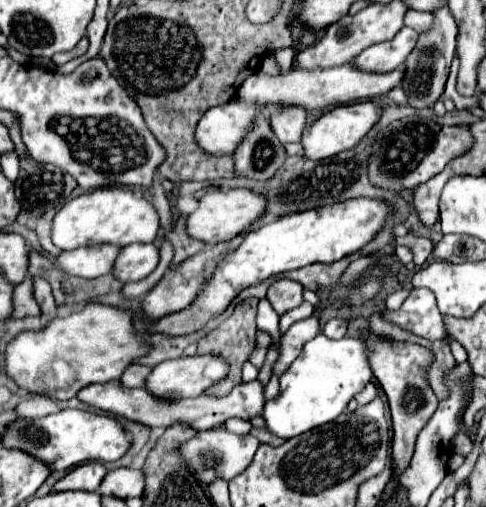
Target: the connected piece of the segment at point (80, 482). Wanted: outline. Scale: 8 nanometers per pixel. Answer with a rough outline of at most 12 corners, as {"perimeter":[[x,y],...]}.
{"perimeter":[[84,463],[54,485],[54,491],[96,491],[106,467]]}

